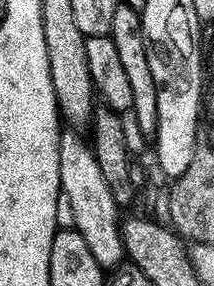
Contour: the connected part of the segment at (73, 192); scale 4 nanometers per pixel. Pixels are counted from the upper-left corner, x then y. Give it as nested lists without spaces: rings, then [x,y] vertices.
[[[62,133],[59,140],[59,180],[64,201],[69,201],[69,214],[73,217],[72,229],[78,230],[91,248],[91,256],[103,268],[120,266],[126,257],[124,242],[121,239],[119,207],[113,198],[107,180],[103,180],[103,168],[93,155],[93,147],[77,134]]]

